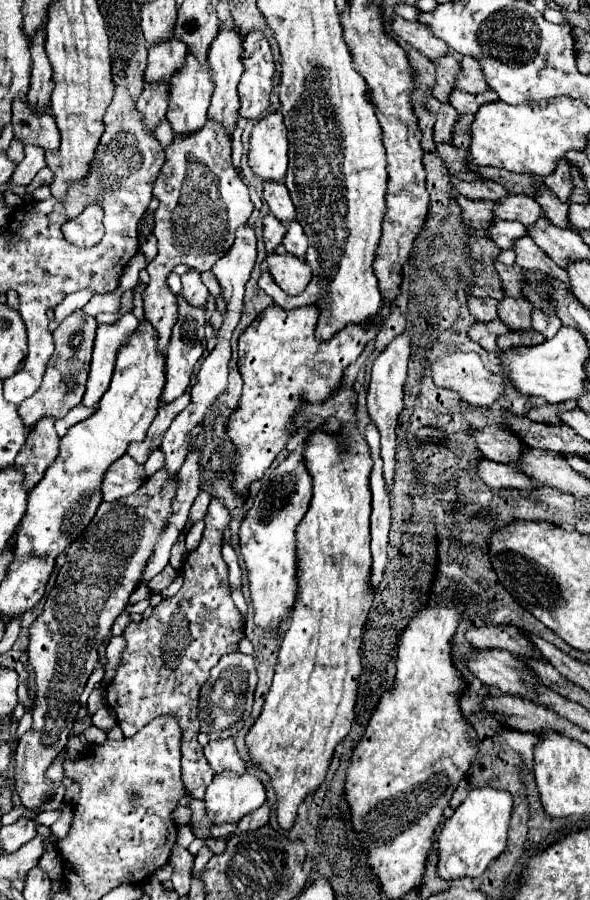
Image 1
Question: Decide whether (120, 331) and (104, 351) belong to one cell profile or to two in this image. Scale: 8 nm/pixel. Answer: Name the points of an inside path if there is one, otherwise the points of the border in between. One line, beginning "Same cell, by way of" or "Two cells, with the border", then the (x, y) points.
Same cell, by way of (113, 343)

